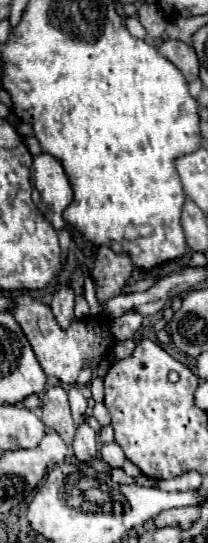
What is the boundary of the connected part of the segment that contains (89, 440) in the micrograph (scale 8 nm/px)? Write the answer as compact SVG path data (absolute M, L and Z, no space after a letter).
M82 422L78 426L78 432L76 432L76 438L74 438L74 444L72 444L72 450L74 450L74 456L82 462L90 462L96 458L96 432L86 424Z

